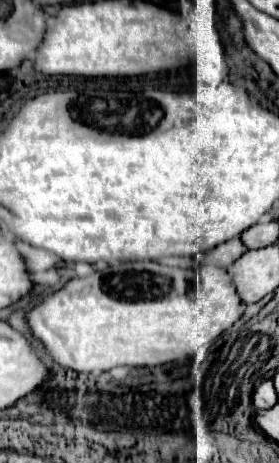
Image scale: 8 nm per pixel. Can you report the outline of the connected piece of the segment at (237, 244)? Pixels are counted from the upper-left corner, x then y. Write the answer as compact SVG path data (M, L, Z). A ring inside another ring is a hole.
M231 239L231 241L225 241L223 245L217 245L217 249L211 249L207 251L207 259L211 259L217 267L223 267L227 269L237 257L241 257L243 253L247 251L247 247L239 241L239 239Z

